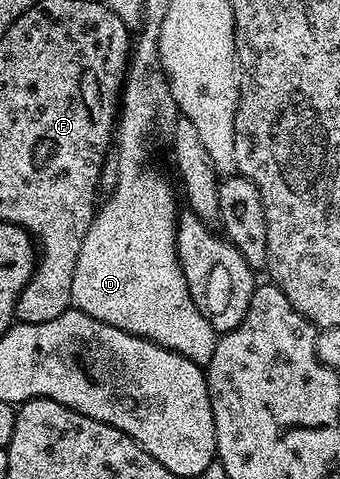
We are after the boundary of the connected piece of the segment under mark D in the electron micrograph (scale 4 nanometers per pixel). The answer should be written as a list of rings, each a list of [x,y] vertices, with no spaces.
[[[139,170],[136,174],[124,173],[119,187],[95,212],[89,232],[85,232],[85,244],[77,256],[77,268],[73,271],[73,296],[71,305],[76,310],[93,316],[113,328],[121,328],[130,334],[148,338],[167,350],[176,350],[181,356],[206,367],[213,356],[217,335],[215,329],[201,316],[193,296],[189,296],[189,284],[181,272],[181,264],[175,247],[175,233],[179,227],[180,207],[175,207],[177,190],[170,186],[155,170]]]

